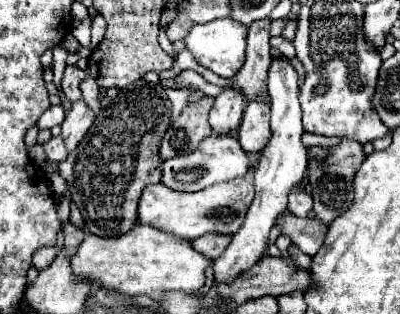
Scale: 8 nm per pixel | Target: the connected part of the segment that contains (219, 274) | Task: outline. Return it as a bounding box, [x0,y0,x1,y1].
[215,59,307,283]

